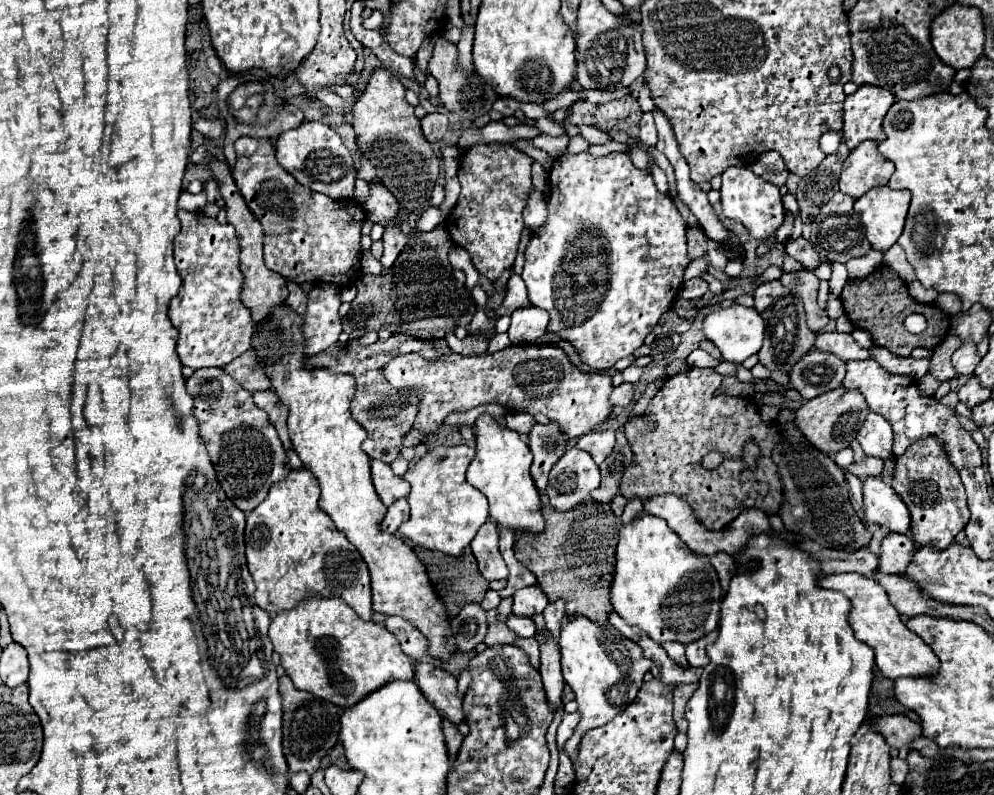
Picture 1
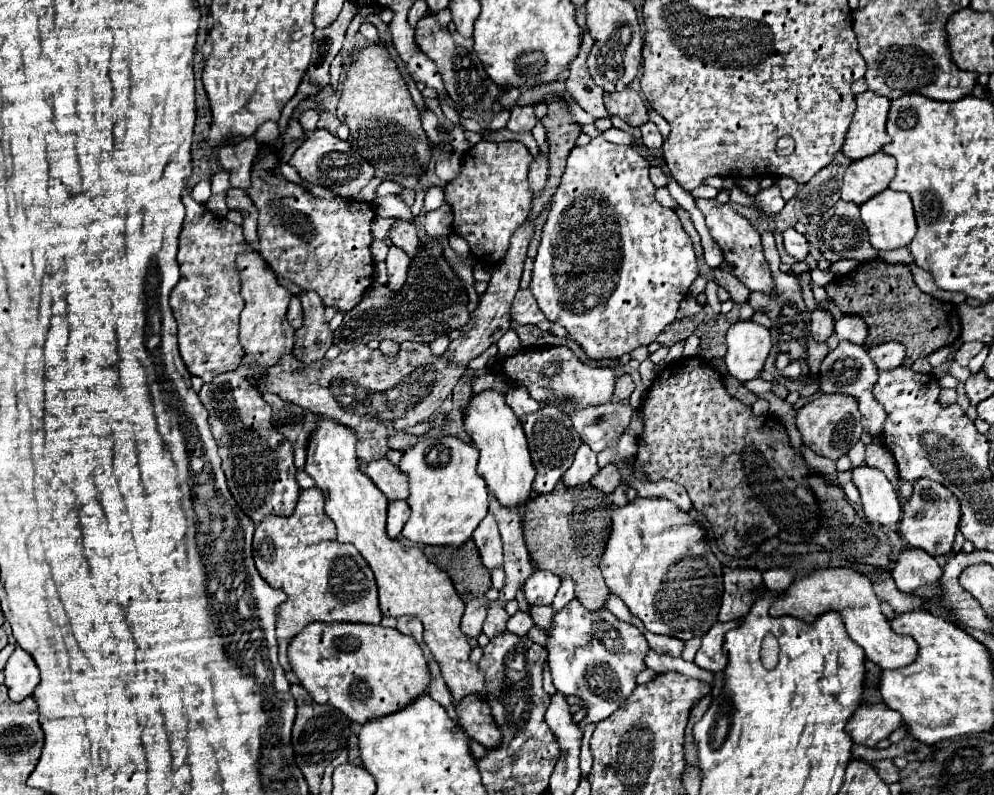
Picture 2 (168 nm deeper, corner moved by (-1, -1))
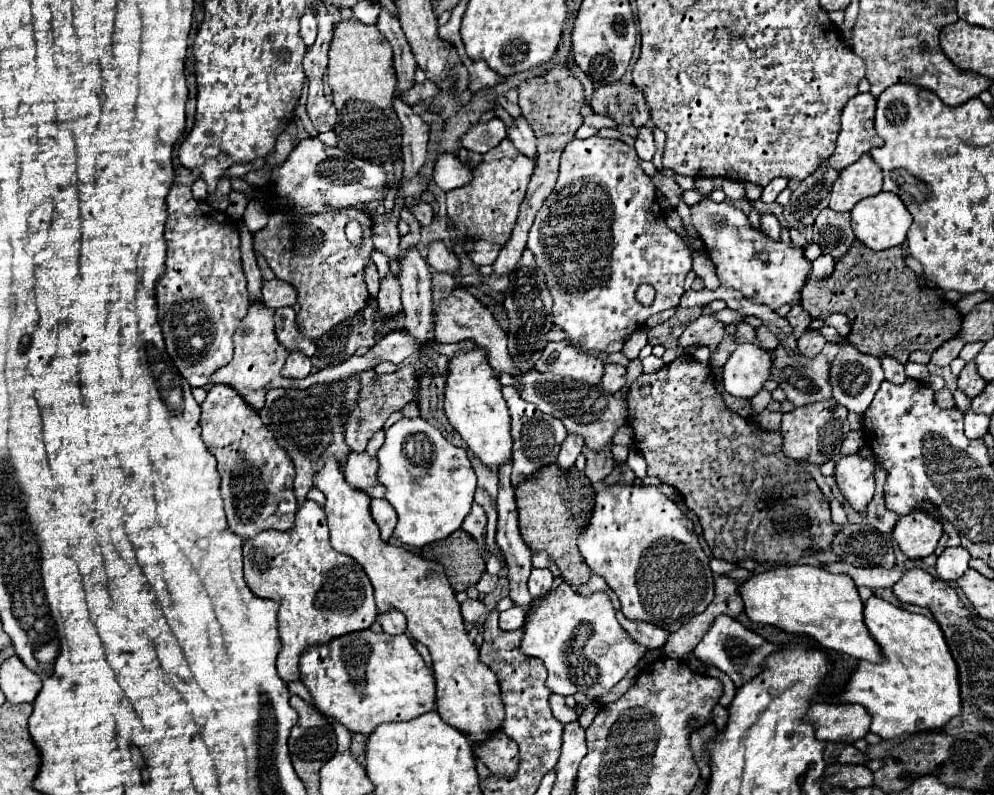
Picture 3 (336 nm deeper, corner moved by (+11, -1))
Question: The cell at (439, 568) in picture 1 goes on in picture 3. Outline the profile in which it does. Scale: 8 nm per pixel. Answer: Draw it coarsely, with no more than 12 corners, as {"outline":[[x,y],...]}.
{"outline":[[463,529],[425,545],[455,591],[475,585],[485,561]]}

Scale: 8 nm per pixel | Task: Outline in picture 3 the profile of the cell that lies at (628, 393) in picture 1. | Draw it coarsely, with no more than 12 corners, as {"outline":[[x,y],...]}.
{"outline":[[605,365],[601,385],[617,393],[627,381],[623,365]]}

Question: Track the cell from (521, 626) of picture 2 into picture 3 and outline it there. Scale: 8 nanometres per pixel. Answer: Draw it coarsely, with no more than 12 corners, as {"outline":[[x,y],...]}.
{"outline":[[523,607],[501,611],[499,627],[505,631],[521,629],[525,621]]}

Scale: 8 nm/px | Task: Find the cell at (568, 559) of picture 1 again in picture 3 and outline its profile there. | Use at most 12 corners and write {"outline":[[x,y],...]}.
{"outline":[[557,463],[515,487],[521,537],[569,585],[587,583],[577,537],[595,489]]}

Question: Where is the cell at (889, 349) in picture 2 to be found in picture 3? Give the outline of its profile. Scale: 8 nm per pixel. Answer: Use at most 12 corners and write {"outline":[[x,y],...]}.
{"outline":[[881,357],[887,381],[901,385],[909,375],[893,357]]}

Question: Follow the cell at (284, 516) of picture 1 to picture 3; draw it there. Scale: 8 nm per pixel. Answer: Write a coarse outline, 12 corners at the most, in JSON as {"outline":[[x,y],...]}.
{"outline":[[325,511],[243,545],[247,587],[279,603],[277,671],[369,629],[367,573],[331,547]]}

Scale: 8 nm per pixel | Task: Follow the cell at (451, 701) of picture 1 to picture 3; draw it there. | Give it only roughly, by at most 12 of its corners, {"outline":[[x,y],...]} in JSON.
{"outline":[[503,731],[473,743],[475,755],[497,777],[513,777],[519,749]]}

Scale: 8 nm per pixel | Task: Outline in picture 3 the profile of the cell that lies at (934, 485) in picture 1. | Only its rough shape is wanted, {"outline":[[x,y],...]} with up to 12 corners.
{"outline":[[923,511],[899,517],[893,529],[909,559],[931,555],[943,525]]}

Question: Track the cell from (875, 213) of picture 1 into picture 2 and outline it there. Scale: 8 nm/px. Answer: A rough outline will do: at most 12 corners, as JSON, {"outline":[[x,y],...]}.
{"outline":[[885,189],[861,205],[869,241],[899,249],[917,225],[907,193]]}

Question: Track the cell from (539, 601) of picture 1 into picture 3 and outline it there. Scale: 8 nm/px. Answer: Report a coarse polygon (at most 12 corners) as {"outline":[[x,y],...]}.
{"outline":[[533,569],[529,593],[533,599],[545,595],[553,585],[549,569]]}

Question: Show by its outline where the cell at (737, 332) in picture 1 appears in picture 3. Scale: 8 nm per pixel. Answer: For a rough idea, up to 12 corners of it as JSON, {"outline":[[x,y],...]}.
{"outline":[[753,343],[725,363],[725,391],[753,399],[769,379],[771,357]]}

